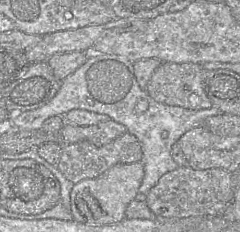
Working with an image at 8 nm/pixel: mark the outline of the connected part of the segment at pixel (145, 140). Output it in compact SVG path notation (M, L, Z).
M88 54L86 62L61 81L56 95L42 107L49 110L48 113L59 112L61 116L73 109L84 109L106 114L124 125L127 132L138 139L143 150L141 163L144 178L138 191L138 196L142 198L164 174L179 167L172 158L171 150L181 136L207 118L222 113L213 105L209 109L190 110L154 101L140 88L134 75L133 62L114 54Z

